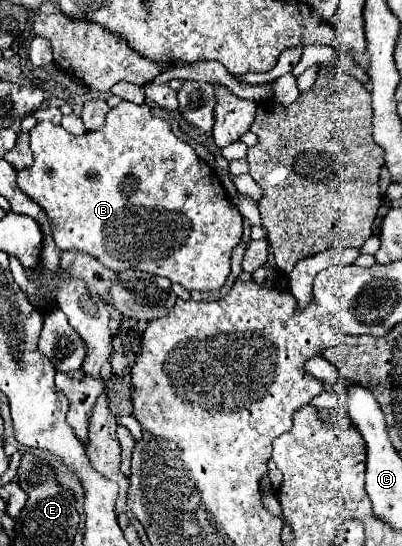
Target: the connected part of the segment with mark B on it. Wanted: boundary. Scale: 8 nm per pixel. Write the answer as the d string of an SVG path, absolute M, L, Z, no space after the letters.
M122 101L118 107L110 109L102 129L88 131L80 137L68 133L60 125L52 125L50 121L42 121L30 131L30 149L34 153L34 165L17 172L16 182L24 193L28 193L28 197L32 197L46 211L46 215L52 223L52 235L54 235L58 249L62 249L62 251L78 249L78 251L90 253L100 263L110 267L112 271L138 269L138 271L152 273L152 275L158 275L158 277L168 277L172 283L178 283L188 291L214 291L214 289L220 289L226 283L228 273L230 273L232 249L240 243L240 237L242 237L242 217L240 217L238 209L230 203L228 193L222 187L222 181L216 175L216 171L196 155L196 151L190 143L186 143L186 141L182 141L180 137L174 135L168 121L154 117L150 113L148 105L136 105L136 103L130 103L130 101Z

